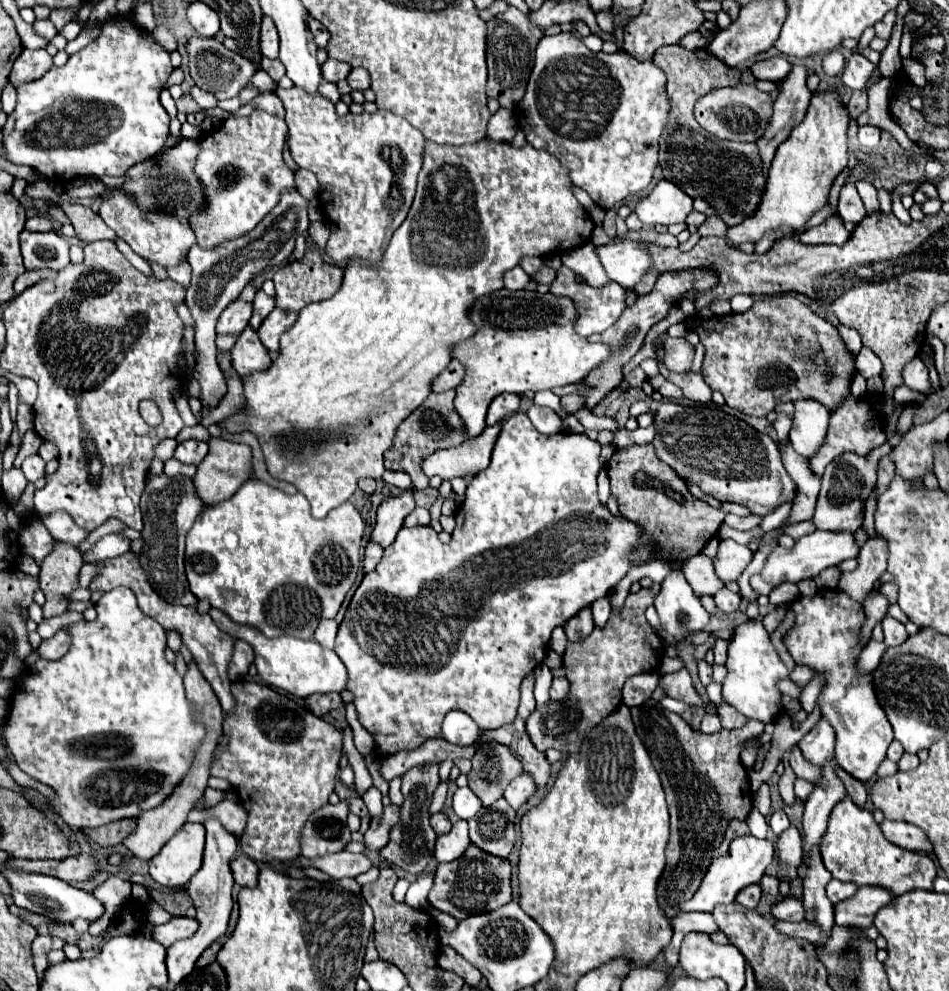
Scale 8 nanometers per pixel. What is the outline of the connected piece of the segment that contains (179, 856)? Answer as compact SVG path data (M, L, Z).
M184 823L182 829L150 859L150 875L166 889L182 887L202 865L204 825Z

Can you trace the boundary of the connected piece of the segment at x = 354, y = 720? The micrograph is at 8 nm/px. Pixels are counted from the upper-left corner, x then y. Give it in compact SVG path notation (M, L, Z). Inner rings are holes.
M346 703L346 721L348 725L352 727L354 731L354 745L356 749L362 753L362 755L368 755L374 751L374 739L372 735L360 725L358 717L356 717L356 709L354 709L354 703Z

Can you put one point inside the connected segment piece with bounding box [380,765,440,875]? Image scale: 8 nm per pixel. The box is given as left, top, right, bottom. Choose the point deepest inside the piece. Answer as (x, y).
(411, 846)

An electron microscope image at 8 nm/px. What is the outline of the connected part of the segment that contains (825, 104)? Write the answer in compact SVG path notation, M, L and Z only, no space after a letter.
M836 91L814 93L806 111L806 117L800 125L792 129L786 141L776 149L766 193L758 207L754 219L744 219L740 225L734 225L726 231L726 241L730 245L740 245L744 241L760 241L760 237L774 227L788 225L802 229L806 221L826 205L828 191L838 177L838 173L848 165L848 131L850 115Z

